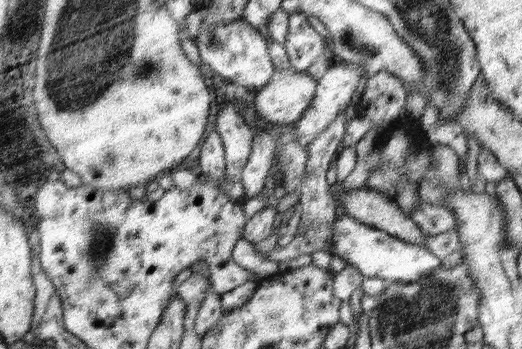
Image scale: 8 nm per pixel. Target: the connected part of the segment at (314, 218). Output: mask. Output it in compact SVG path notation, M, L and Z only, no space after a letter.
M341 111L341 113L327 125L327 129L325 129L319 137L313 139L313 143L305 146L307 150L307 166L305 167L303 181L299 189L299 207L303 209L301 212L301 224L293 240L284 248L274 249L272 252L260 253L266 260L275 263L285 262L297 256L302 256L303 254L310 256L315 251L332 254L330 252L330 225L334 222L336 214L334 196L330 191L331 186L326 182L326 175L328 168L334 164L335 157L339 154L339 146L341 145L343 136L345 136L347 124L349 124L347 114L345 111Z

